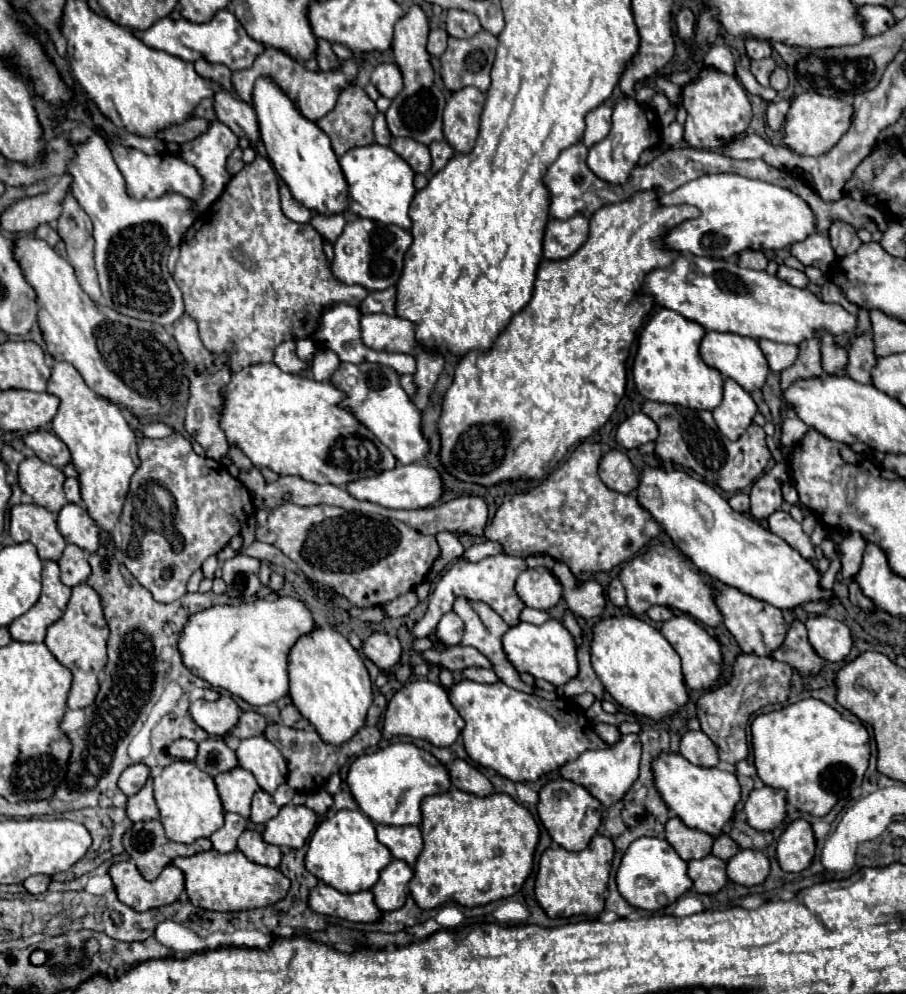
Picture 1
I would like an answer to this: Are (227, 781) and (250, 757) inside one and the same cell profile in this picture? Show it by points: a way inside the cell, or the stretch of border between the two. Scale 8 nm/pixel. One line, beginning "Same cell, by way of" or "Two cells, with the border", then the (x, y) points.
Two cells, with the border (238, 765), (241, 768), (245, 768), (245, 770), (249, 770), (249, 772), (253, 773), (253, 776), (255, 776), (257, 782), (259, 783), (260, 789)

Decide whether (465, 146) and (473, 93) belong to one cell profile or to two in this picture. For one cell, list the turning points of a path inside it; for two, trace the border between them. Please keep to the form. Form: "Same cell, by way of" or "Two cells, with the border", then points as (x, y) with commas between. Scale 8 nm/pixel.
Same cell, by way of (471, 142), (464, 99)

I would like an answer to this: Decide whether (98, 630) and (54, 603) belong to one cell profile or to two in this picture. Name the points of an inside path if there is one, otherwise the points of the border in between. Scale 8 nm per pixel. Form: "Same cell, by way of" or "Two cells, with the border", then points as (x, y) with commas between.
Two cells, with the border (44, 643), (47, 628), (57, 622), (65, 613), (67, 604), (71, 599), (72, 589)

